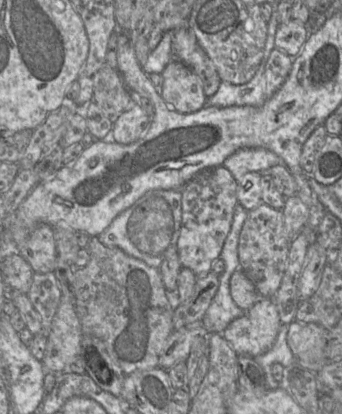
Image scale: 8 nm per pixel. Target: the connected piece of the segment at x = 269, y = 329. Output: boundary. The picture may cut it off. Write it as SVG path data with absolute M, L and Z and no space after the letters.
M260 298L221 334L238 355L252 358L266 353L275 342L281 321L273 299Z

